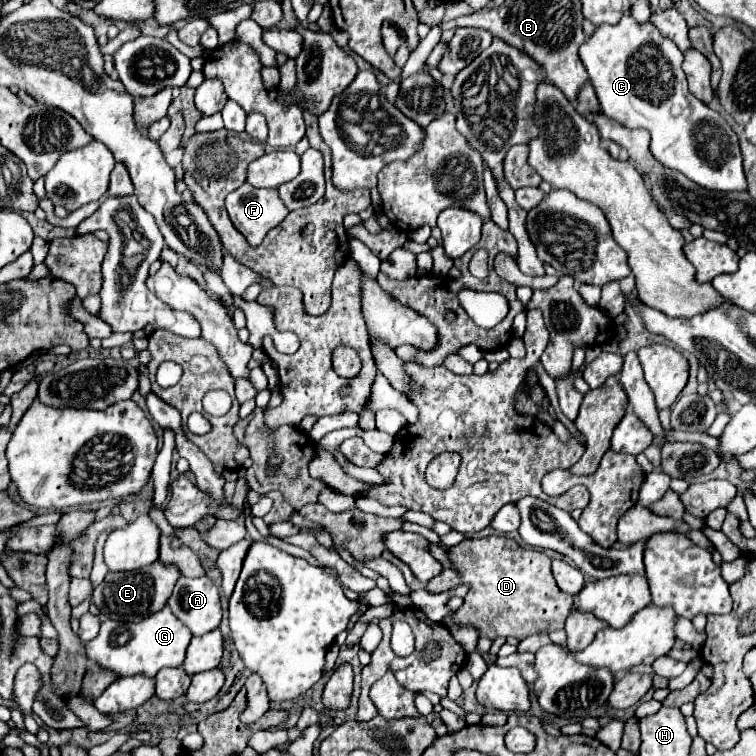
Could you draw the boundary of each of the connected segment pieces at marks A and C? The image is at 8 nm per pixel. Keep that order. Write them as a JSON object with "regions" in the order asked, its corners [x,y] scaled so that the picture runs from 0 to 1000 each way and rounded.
{"regions":[[[[238,762],[220,802],[238,823],[243,823],[254,841],[267,841],[286,833],[294,817],[291,786],[275,762]]],[[[828,19],[815,34],[791,34],[788,42],[767,61],[767,79],[778,93],[783,114],[788,114],[796,148],[831,169],[857,172],[862,180],[860,190],[862,206],[873,217],[902,228],[907,235],[937,251],[950,254],[987,251],[976,177],[952,148],[923,132],[910,119],[910,108],[902,95],[902,69],[889,53],[878,50],[860,29],[841,32],[839,24]]]]}

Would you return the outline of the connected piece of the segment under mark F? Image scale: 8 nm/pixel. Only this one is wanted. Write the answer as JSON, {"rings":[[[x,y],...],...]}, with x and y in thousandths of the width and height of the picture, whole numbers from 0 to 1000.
{"rings":[[[328,241],[299,259],[299,278],[331,325],[341,325],[352,307],[368,299],[381,283],[365,251],[336,249]]]}

